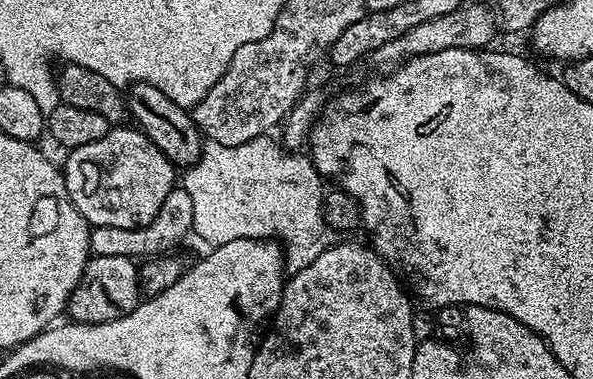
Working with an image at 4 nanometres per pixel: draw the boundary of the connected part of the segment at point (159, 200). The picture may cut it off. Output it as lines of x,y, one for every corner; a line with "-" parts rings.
128,128
109,129
108,134
102,136
102,140
94,140
94,144
82,144
82,148
71,151
67,155
69,158
62,162
66,192
76,205
76,211
87,220
89,227
138,228
150,224
150,220
158,216
158,208
162,208
166,196
170,196
170,192
177,185
177,167
144,135
143,130
124,129

